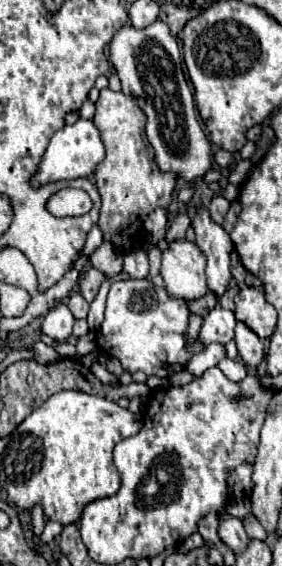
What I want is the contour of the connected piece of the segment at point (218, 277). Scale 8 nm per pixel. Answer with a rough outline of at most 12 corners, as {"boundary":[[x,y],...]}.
{"boundary":[[198,208],[196,246],[208,258],[208,288],[222,296],[232,278],[232,240]]}

